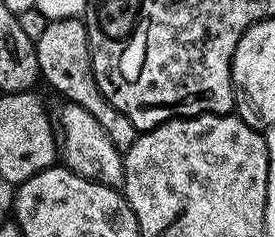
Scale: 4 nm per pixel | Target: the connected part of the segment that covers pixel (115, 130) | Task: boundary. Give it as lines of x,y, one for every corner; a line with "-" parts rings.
65,17
59,21
43,24
42,34
36,38
41,80
47,81
69,104
84,107
100,127
104,127
109,144
115,150
125,151
132,147
136,130
124,116
100,91
94,78
94,68
90,65
90,40
86,34
85,20
78,17

